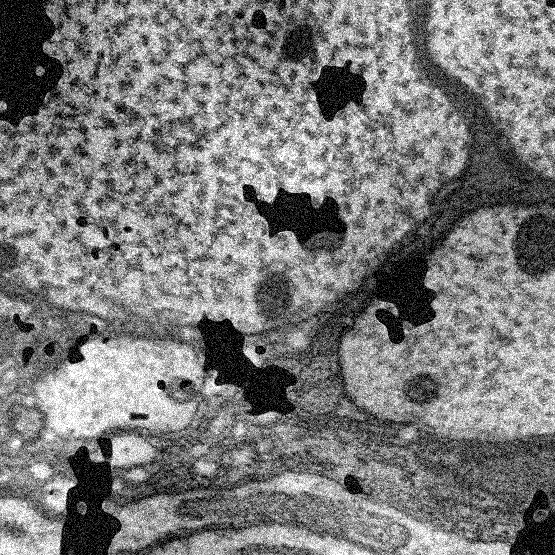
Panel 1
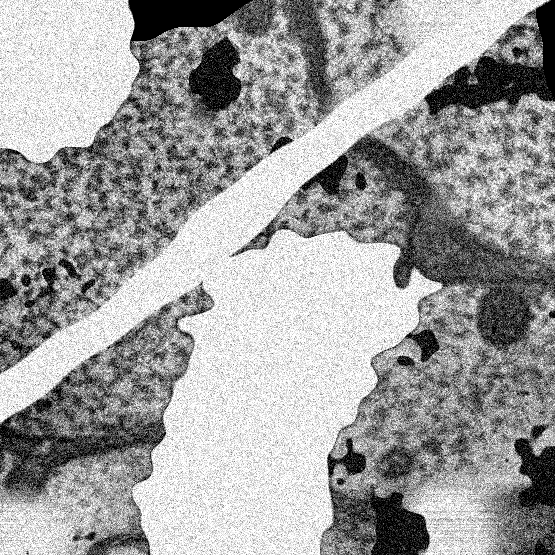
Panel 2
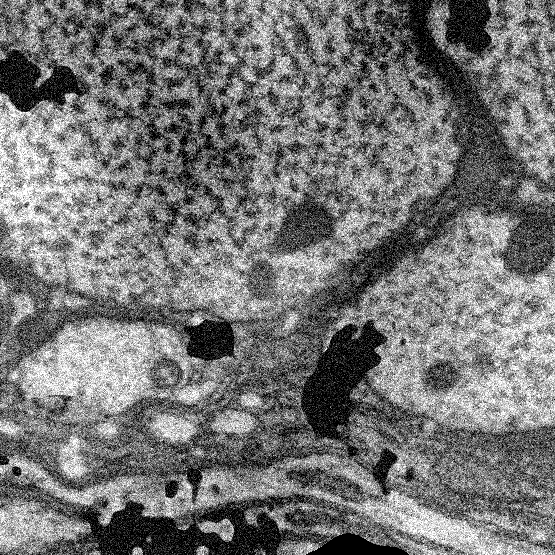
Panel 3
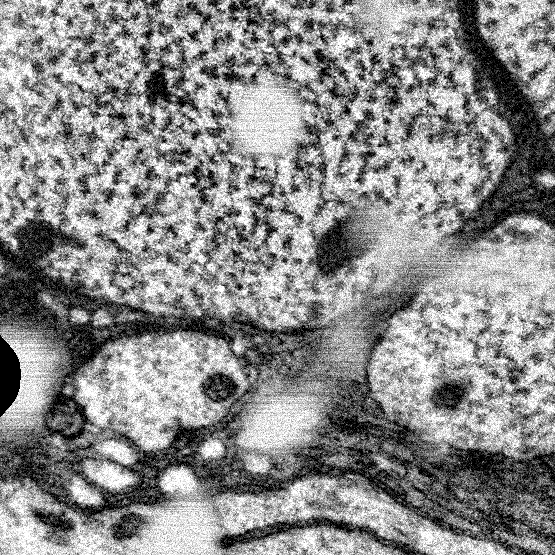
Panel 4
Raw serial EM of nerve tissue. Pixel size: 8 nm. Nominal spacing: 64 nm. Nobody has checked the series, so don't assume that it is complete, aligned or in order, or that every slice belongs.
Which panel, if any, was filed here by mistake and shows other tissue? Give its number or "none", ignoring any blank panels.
none

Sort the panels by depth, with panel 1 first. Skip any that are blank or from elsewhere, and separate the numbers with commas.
1, 2, 3, 4

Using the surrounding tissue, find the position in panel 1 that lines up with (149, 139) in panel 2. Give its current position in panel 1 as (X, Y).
(243, 69)

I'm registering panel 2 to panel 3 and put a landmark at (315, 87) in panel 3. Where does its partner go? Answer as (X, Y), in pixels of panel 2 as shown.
(224, 156)

